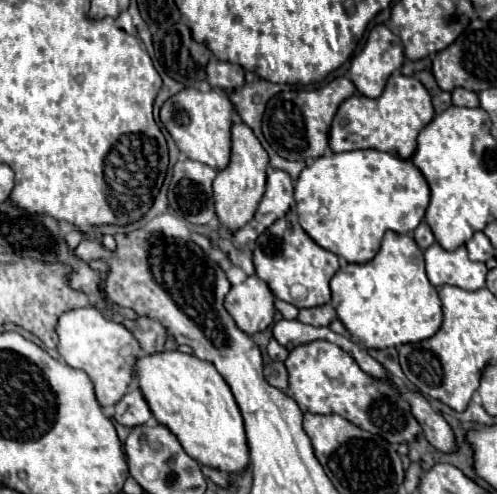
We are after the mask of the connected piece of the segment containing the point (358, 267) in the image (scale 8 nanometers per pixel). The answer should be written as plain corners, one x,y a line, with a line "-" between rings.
387,231
383,235
379,253
371,261
347,263
345,267
339,267
339,271
331,279
331,305
337,311
337,317
345,325
345,329
357,341
363,341
367,349
387,349
403,343
419,343
435,335
443,321
437,289
429,283
425,275
423,251
417,249
417,243
413,243
413,237
409,233

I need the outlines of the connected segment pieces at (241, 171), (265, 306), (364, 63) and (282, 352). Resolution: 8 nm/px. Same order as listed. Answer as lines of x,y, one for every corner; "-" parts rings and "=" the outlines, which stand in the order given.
245,123
233,125
233,151
231,161
225,169
221,169
213,181
213,195
215,195
215,213
219,219
219,227
225,229
229,235
241,229
249,219
253,219
257,205
265,193
265,169
269,163
267,151
261,147
259,139
=
251,275
245,283
231,287
231,291
225,295
225,309
235,319
241,331
253,335
273,323
273,299
275,297
267,283
257,275
=
375,25
367,43
351,59
349,79
355,83
357,91
365,97
379,97
389,75
403,65
403,45
397,35
393,35
385,25
=
275,339
269,341
269,345
267,345
267,353
269,353
269,357
271,357
273,361
285,361
287,355
289,355
289,351
287,351
283,345
279,345

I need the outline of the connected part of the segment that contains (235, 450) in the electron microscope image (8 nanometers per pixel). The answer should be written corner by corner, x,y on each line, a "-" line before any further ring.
177,349
141,355
135,361
133,377
137,379
155,421
177,437
187,455
203,465
231,473
243,471
249,465
241,411
229,385
209,361

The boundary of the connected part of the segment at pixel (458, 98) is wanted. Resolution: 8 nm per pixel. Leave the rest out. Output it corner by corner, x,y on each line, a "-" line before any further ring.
455,89
453,93
453,105
463,105
463,107
479,107
479,99
477,93
467,91
467,89

